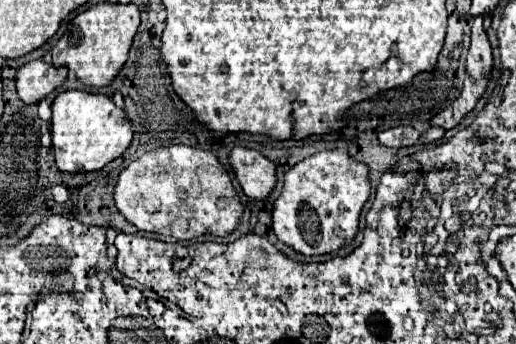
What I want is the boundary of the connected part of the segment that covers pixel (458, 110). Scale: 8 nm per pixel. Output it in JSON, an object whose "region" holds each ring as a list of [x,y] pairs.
{"region":[[[477,16],[473,20],[473,34],[471,34],[471,46],[467,54],[467,76],[465,76],[463,92],[447,110],[433,116],[431,124],[441,126],[445,130],[455,128],[475,108],[477,100],[485,94],[491,70],[493,70],[493,48],[483,30],[483,18]]]}

